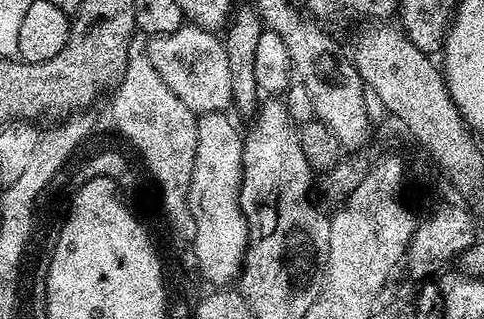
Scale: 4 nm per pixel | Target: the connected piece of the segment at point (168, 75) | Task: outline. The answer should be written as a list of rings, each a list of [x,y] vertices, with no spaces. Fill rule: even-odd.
[[[184,24],[175,33],[151,37],[144,52],[168,88],[196,114],[227,111],[233,103],[225,43],[213,32]]]

